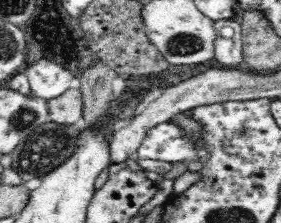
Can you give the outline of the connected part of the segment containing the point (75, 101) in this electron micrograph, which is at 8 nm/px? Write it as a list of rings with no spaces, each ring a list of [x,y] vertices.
[[[70,88],[47,101],[51,122],[71,126],[83,116],[83,96],[79,88]]]

